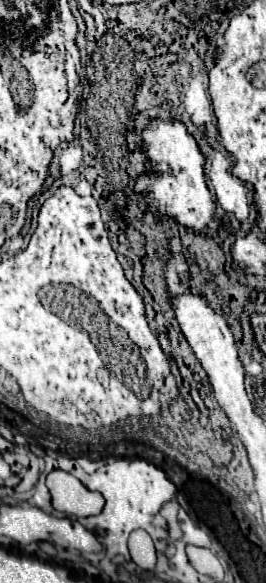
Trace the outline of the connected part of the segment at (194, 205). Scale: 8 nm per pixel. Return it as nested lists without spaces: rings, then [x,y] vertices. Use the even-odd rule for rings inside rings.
[[[156,120],[142,132],[142,142],[150,158],[146,168],[156,172],[140,176],[136,190],[148,190],[146,202],[150,204],[150,210],[156,210],[160,216],[172,216],[178,224],[196,232],[202,232],[202,228],[216,228],[216,208],[204,180],[204,156],[200,154],[196,140],[186,132],[186,126],[182,122]]]

